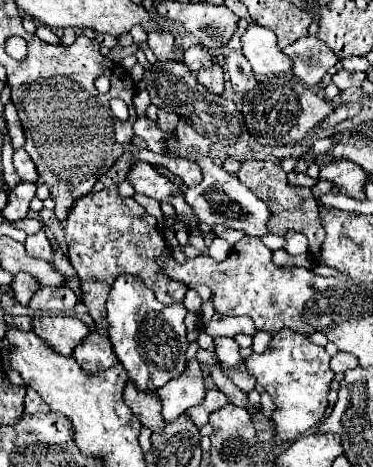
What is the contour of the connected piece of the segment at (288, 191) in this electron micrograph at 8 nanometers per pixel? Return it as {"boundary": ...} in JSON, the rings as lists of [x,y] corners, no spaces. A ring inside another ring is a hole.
{"boundary":[[[242,161],[240,169],[238,169],[238,179],[250,189],[254,191],[254,195],[258,195],[268,207],[270,207],[270,233],[284,237],[288,231],[298,231],[304,233],[308,237],[308,253],[318,259],[318,251],[320,245],[326,237],[324,227],[320,225],[320,217],[318,217],[318,203],[312,197],[312,191],[308,187],[294,187],[288,183],[286,173],[282,171],[280,165],[272,163],[272,161]]]}

